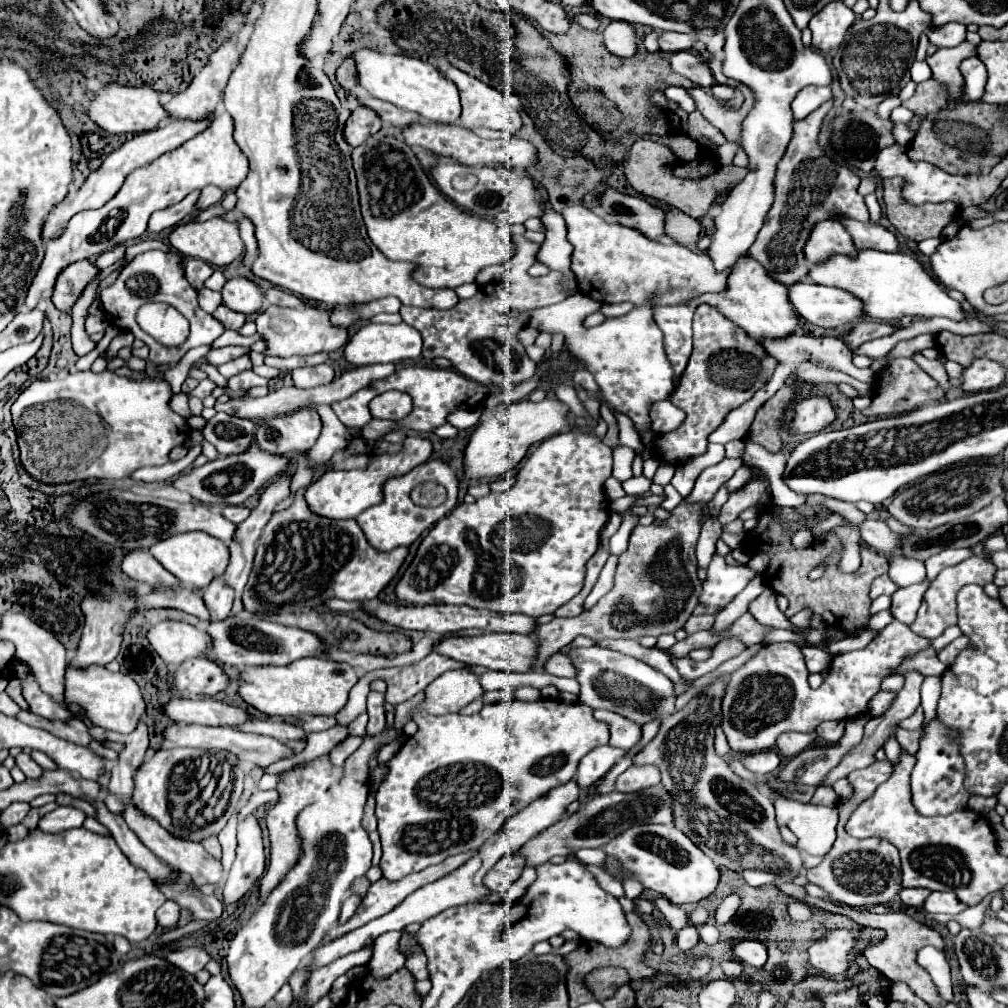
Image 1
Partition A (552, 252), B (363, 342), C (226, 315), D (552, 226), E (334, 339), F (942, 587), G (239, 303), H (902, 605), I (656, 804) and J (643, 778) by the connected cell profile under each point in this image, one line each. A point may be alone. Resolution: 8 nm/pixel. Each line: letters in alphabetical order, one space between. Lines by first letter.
A D
B
C
E
F
G
H
I
J

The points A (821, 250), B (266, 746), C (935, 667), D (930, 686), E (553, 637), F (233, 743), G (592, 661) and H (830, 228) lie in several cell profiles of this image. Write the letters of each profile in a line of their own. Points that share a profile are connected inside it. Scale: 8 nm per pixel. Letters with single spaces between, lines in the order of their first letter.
A H
B F
C
D
E
G

